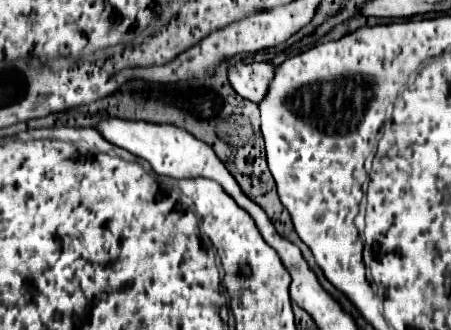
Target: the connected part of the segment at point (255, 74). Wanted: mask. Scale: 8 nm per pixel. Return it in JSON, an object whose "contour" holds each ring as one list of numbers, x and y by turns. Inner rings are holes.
{"contour":[[236,63,230,67,230,85,244,99,260,103,268,93,268,83,274,73,276,67,272,63]]}

